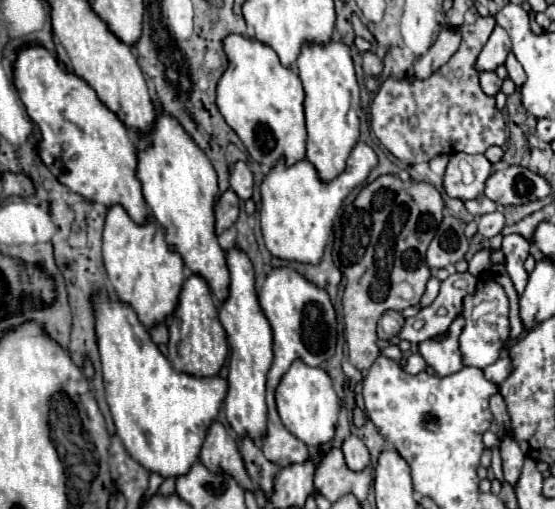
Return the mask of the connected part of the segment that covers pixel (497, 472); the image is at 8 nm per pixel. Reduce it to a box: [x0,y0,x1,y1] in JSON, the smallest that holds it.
[490,447,504,483]

